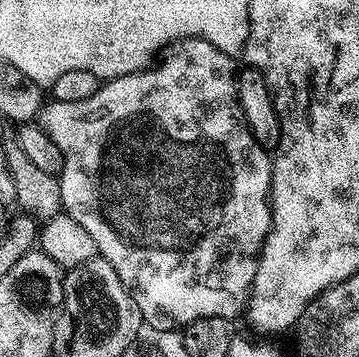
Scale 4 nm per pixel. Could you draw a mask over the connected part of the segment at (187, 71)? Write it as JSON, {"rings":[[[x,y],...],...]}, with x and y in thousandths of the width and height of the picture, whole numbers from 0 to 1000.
{"rings":[[[504,104],[454,140],[451,168],[390,204],[365,204],[292,224],[251,277],[220,289],[173,289],[136,280],[117,308],[117,359],[134,387],[173,423],[167,499],[167,569],[175,594],[189,597],[262,669],[267,706],[329,759],[329,782],[362,815],[398,908],[440,916],[451,927],[501,927],[546,894],[588,885],[663,891],[691,860],[691,832],[702,824],[708,770],[724,737],[724,703],[747,650],[758,641],[758,440],[710,395],[680,331],[660,261],[663,193],[649,162],[632,160],[596,120],[560,104]]]}

